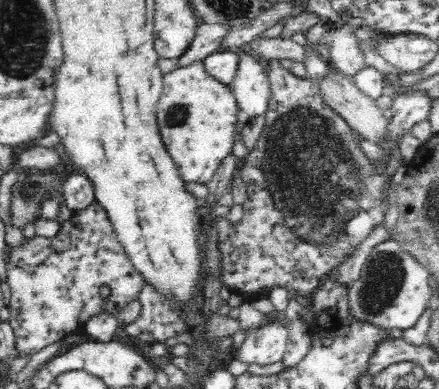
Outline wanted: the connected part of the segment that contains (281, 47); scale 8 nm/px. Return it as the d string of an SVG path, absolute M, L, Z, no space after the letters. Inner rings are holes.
M278 36L277 38L256 37L249 43L245 43L243 51L247 51L256 57L272 58L282 61L289 59L302 64L303 48L290 37Z

